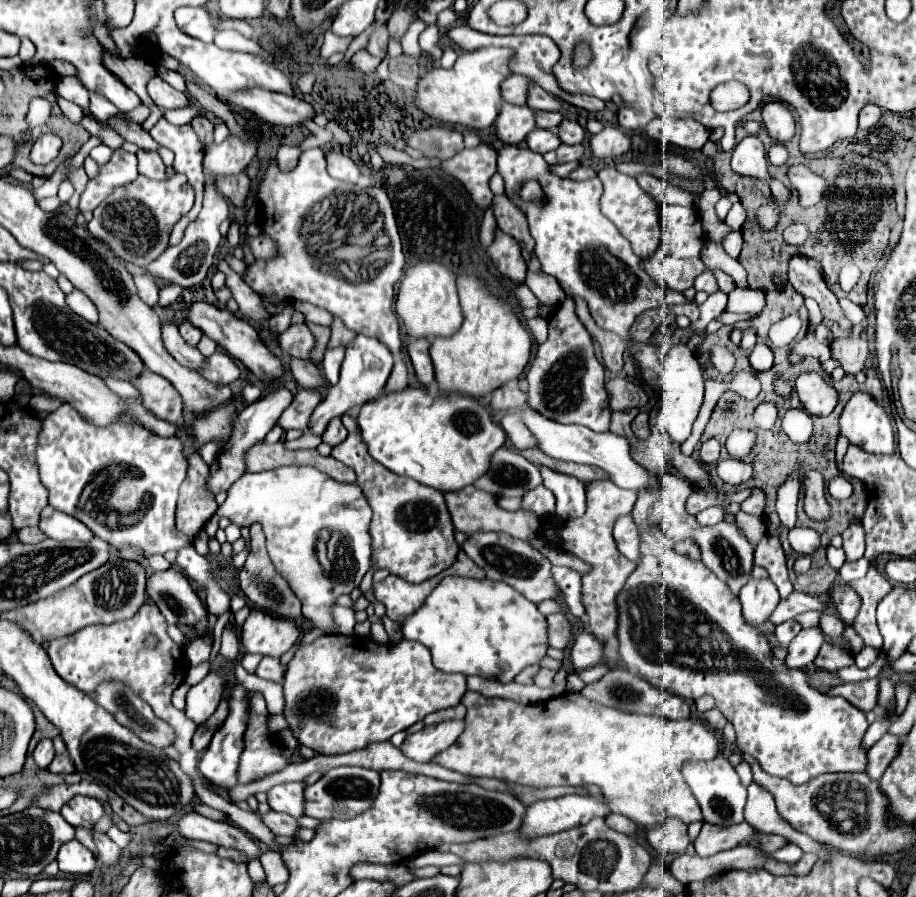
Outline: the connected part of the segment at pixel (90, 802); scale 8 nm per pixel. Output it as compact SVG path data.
M73 796L63 808L61 816L75 828L93 828L95 822L105 814L103 804L91 796Z

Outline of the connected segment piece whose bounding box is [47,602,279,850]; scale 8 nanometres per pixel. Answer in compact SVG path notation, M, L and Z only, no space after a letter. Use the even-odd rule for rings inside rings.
M145 602L143 608L137 610L137 614L129 620L121 620L117 624L95 624L95 626L85 626L81 630L77 630L71 636L63 636L57 638L49 644L49 658L53 662L55 672L71 686L79 688L85 694L95 694L97 684L101 682L109 682L109 680L117 680L127 684L129 688L133 688L141 700L145 700L153 712L163 718L165 722L169 722L175 730L177 730L177 750L181 752L181 768L185 768L185 774L191 776L193 784L195 784L195 794L197 798L217 810L223 810L225 814L229 814L229 820L233 824L237 824L239 828L243 828L245 832L249 832L253 838L265 842L271 850L277 850L279 846L273 842L275 836L269 832L269 828L261 822L259 814L253 812L245 812L239 806L231 804L229 800L225 800L219 794L213 794L213 790L205 784L205 778L201 776L201 772L197 770L197 752L191 748L191 738L195 734L197 724L193 724L193 720L189 720L185 716L183 710L177 710L171 704L171 694L173 690L185 680L185 662L183 662L183 648L177 646L169 634L167 634L167 622L161 616L159 608L153 602ZM147 634L155 634L159 638L157 648L145 648L145 638Z

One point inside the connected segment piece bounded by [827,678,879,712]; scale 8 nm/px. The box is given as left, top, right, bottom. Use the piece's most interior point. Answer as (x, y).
(863, 695)

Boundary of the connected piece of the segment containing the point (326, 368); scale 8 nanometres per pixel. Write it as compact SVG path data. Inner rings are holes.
M337 346L337 348L329 348L325 352L325 360L321 362L321 370L325 374L325 378L331 382L331 384L337 384L339 380L339 368L341 368L341 362L345 358L345 348L347 346Z

